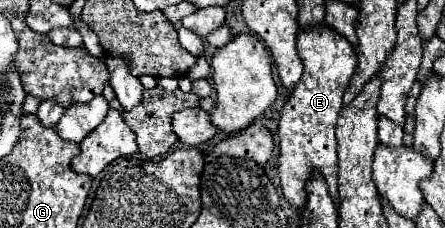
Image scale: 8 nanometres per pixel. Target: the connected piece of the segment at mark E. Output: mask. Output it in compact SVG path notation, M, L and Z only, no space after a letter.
M327 25L299 31L297 53L303 59L303 75L295 85L293 93L289 95L279 119L281 149L277 163L283 197L291 207L303 209L307 203L305 185L313 173L319 173L325 179L331 197L335 199L335 207L339 207L335 127L339 113L343 109L343 93L349 87L349 81L357 67L357 55L349 41L333 29L329 29Z

